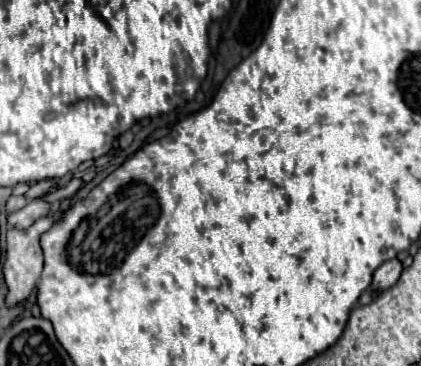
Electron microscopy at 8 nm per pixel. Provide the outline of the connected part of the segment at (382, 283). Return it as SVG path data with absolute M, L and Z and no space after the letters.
M390 259L390 261L384 261L376 271L374 271L374 279L372 279L372 287L376 291L382 291L382 289L388 289L392 287L402 275L402 263L398 259Z

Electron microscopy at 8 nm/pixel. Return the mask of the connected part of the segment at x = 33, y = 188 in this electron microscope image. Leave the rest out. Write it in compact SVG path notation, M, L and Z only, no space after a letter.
M38 181L38 183L34 183L34 185L30 185L30 189L26 191L26 199L28 201L34 201L34 199L40 199L42 195L46 195L50 189L52 189L52 185L54 185L54 181Z

